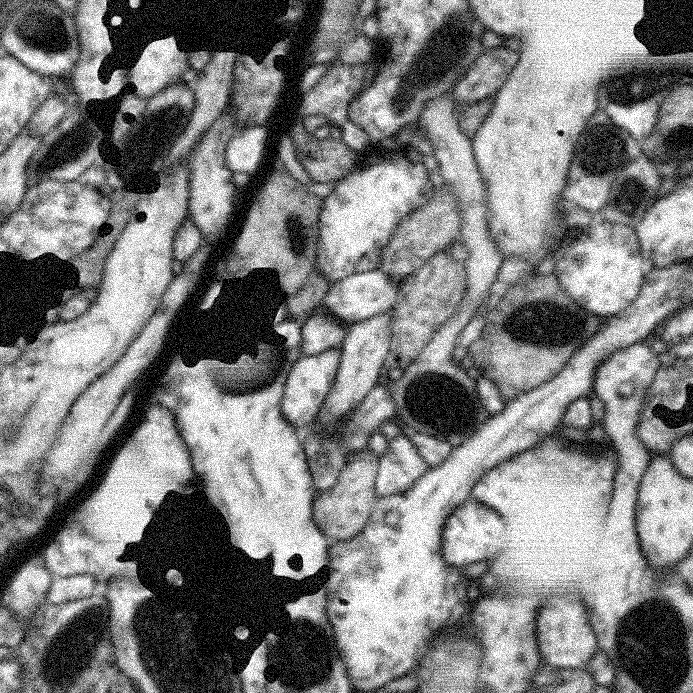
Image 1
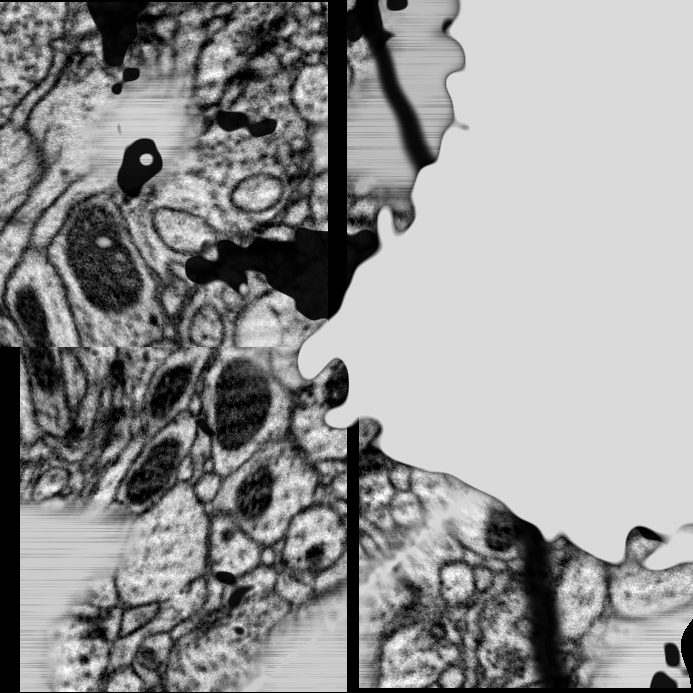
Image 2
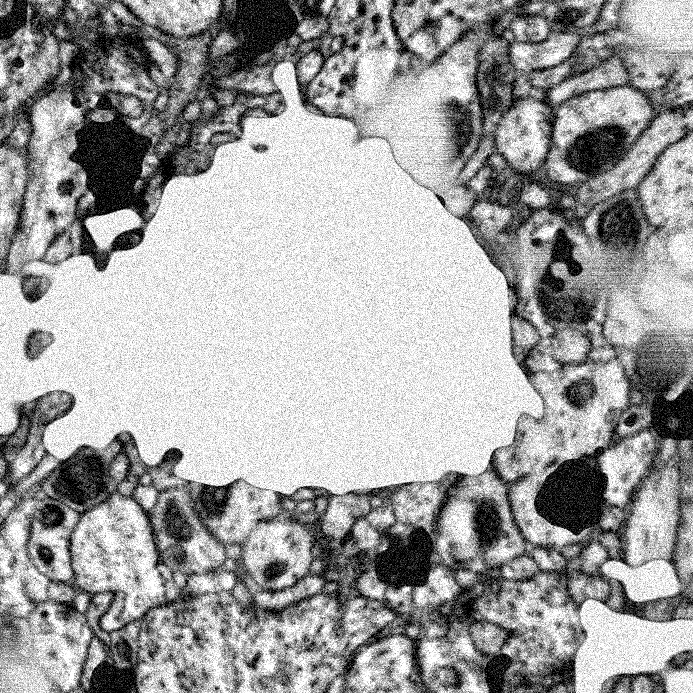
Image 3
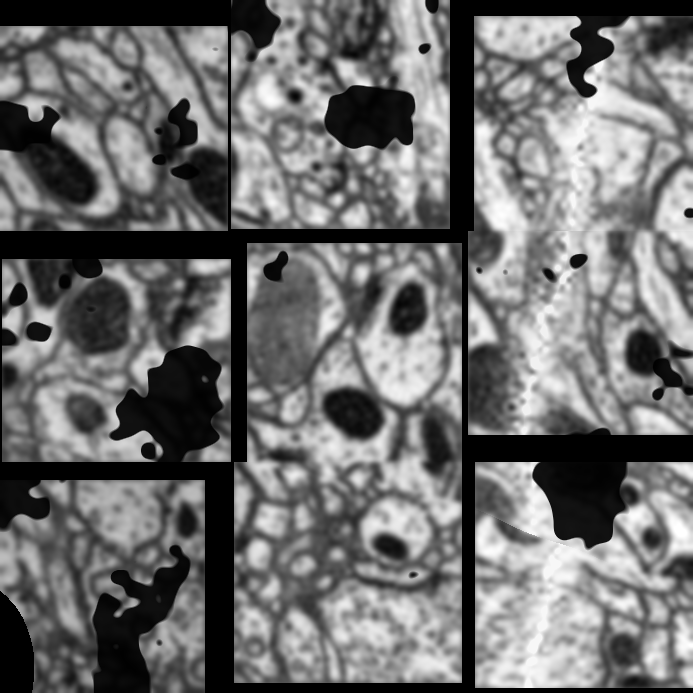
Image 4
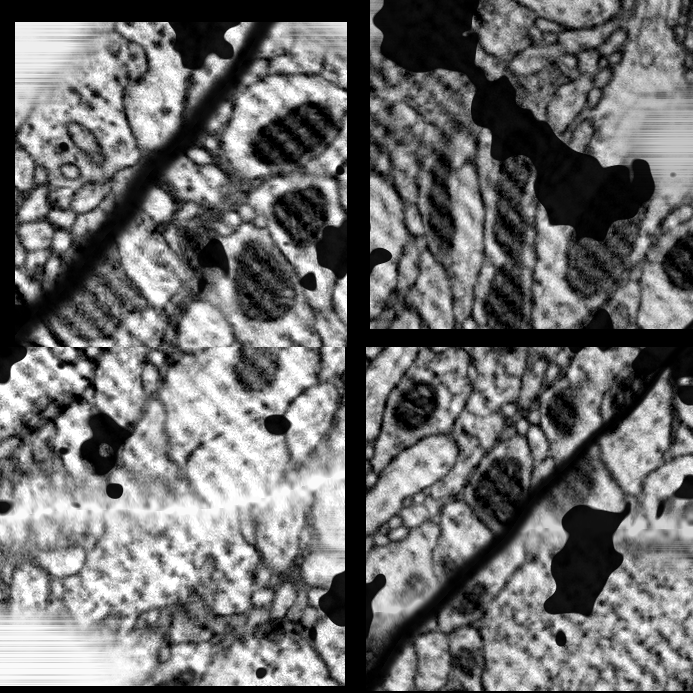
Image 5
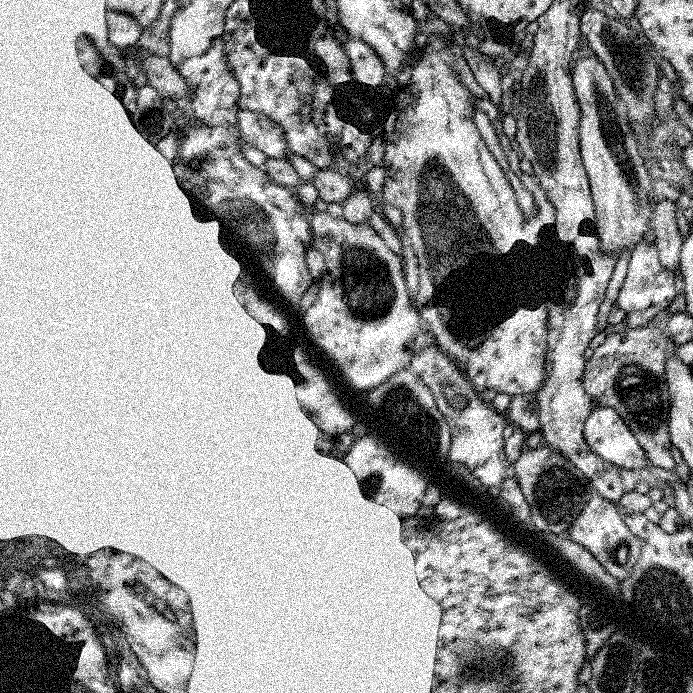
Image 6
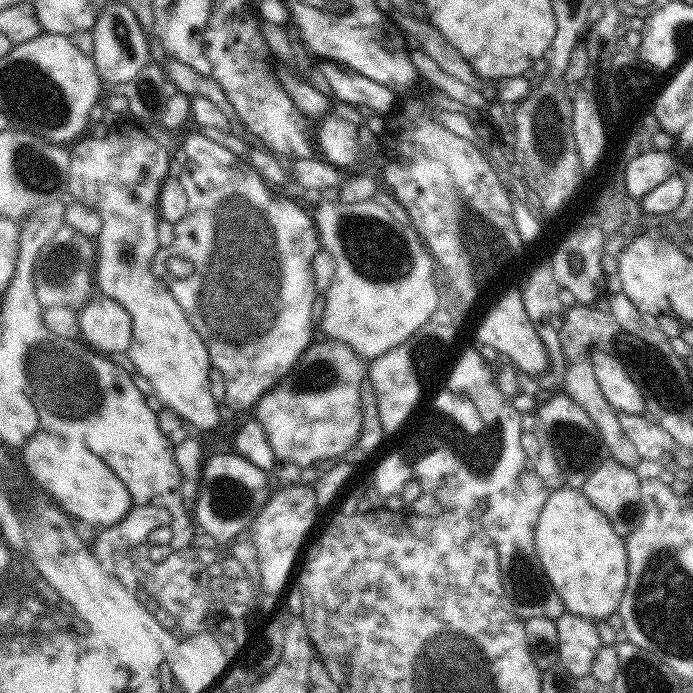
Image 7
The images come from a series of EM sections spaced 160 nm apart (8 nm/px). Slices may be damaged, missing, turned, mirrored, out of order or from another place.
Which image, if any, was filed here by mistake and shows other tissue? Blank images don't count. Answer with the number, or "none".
1

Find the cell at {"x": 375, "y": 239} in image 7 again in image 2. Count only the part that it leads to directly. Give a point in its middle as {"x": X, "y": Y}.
{"x": 284, "y": 334}

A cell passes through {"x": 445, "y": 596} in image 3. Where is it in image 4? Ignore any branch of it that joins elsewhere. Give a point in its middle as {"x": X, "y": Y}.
{"x": 259, "y": 553}

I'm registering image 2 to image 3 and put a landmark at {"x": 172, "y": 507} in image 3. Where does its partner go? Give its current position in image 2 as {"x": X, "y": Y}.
{"x": 231, "y": 494}

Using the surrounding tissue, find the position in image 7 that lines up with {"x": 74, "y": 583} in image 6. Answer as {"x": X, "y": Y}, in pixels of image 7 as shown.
{"x": 96, "y": 629}

